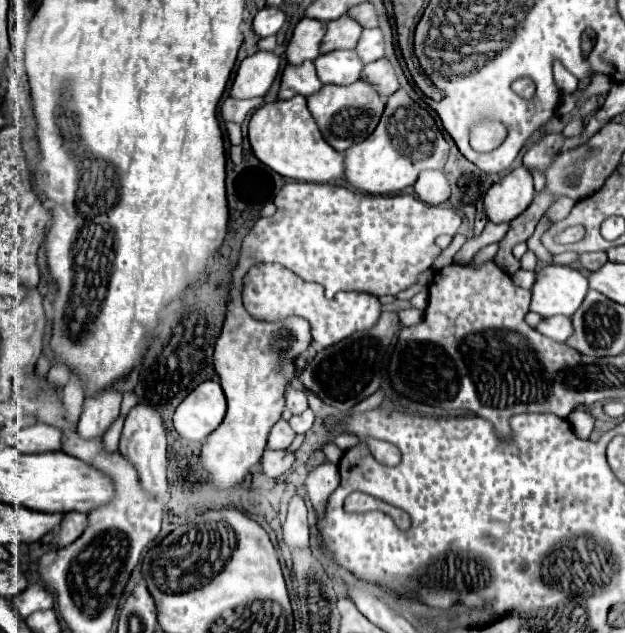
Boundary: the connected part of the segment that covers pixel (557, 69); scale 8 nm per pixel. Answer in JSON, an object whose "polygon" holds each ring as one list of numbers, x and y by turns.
{"polygon":[[555,61,553,65,553,75,558,89,562,91,562,95,568,95,572,91,576,91,578,87,578,79,569,71,566,71,559,61]]}

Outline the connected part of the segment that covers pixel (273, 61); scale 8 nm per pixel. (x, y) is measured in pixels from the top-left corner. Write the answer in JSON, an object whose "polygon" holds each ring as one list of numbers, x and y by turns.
{"polygon":[[258,51,246,57,234,77,230,97,252,99,264,97,270,85,274,83,280,69,280,57,270,51]]}

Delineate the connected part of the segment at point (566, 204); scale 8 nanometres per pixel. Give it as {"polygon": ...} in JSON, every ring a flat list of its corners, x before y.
{"polygon":[[560,197,560,201,556,201,548,211,546,211,546,217,556,223,560,219,564,219,568,215,568,209,574,207,574,201,572,199,566,199,566,197]]}

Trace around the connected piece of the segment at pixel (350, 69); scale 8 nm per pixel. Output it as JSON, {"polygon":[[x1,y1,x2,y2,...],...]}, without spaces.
{"polygon":[[348,49,324,53,314,61,314,65,320,81,334,85,348,85,358,81,364,69,364,63,360,61,358,53]]}

